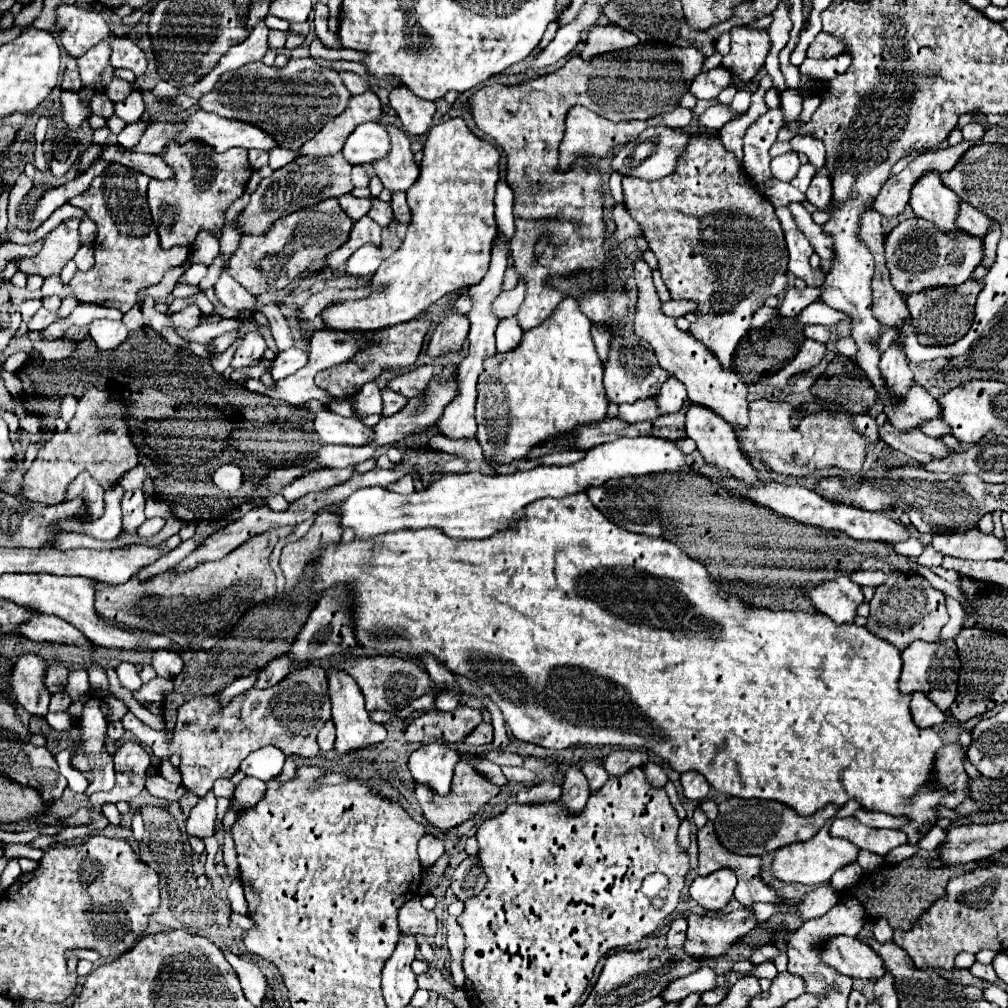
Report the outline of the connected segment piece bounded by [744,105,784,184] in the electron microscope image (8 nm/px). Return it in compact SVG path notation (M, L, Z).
M781 105L778 108L770 108L764 116L760 116L750 128L746 130L744 136L744 168L754 176L754 180L764 182L764 180L774 180L770 174L770 156L768 150L776 140L778 130L784 126Z

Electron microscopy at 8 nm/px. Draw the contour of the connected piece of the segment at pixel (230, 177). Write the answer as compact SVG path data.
M172 138L168 140L166 152L162 152L160 156L174 170L172 178L154 178L148 184L148 206L160 234L162 248L190 246L198 230L202 228L220 230L224 224L224 210L232 200L242 196L244 186L252 176L248 152L244 148L234 148L234 154L216 154L214 148L202 144L200 140L188 140L184 144L178 144Z

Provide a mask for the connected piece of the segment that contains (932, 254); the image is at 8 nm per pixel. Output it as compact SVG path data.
M908 218L902 220L884 242L886 250L886 266L890 270L890 278L898 292L908 296L910 292L920 292L924 288L934 286L958 286L972 278L974 268L984 258L984 240L978 236L970 236L964 230L956 234L944 232L940 228L928 228L930 222L924 218Z

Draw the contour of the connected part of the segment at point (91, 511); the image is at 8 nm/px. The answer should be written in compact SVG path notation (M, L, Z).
M82 472L78 478L74 478L74 482L68 486L68 492L66 492L66 500L72 500L72 498L82 498L84 500L84 506L88 510L88 520L96 520L102 516L102 510L104 510L104 502L102 502L102 486L88 474L88 472Z

